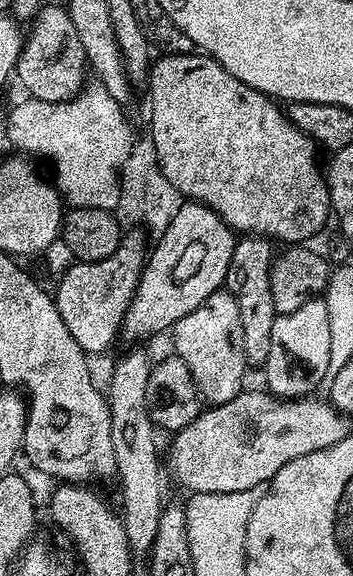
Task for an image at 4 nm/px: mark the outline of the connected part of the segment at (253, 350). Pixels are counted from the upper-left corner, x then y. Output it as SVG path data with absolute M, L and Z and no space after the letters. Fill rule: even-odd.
M242 236L235 241L232 260L228 264L225 289L240 308L240 324L244 327L244 356L251 367L265 367L268 348L272 348L272 324L276 317L272 304L270 265L276 257L271 243L261 236Z

